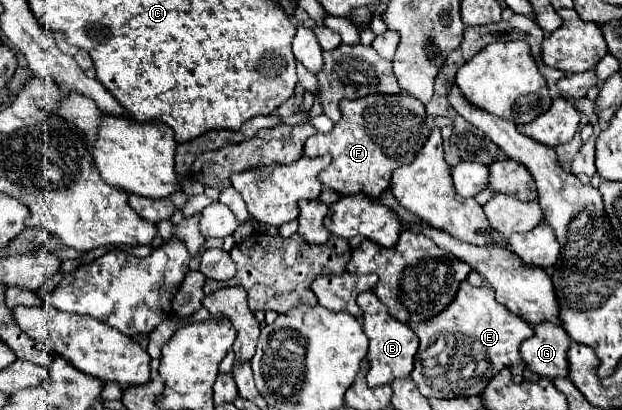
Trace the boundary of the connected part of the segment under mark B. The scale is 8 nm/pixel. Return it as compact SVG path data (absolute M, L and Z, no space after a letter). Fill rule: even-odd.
M361 292L361 296L357 296L357 304L363 310L363 330L369 338L367 360L369 360L371 368L367 372L367 384L371 388L375 388L375 386L391 384L393 380L409 378L411 370L413 370L415 352L419 348L417 334L407 324L393 320L393 316L389 316L385 304L381 304L377 300L377 296L373 296L373 292Z

